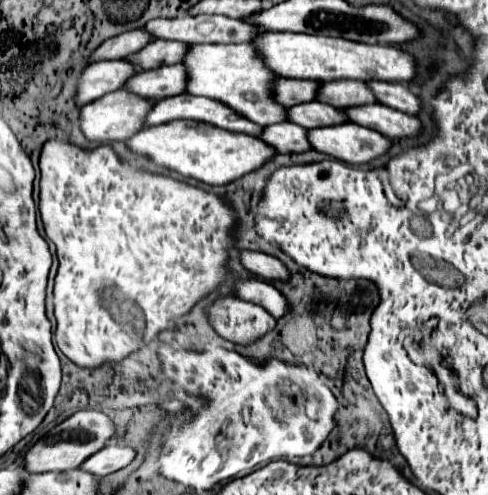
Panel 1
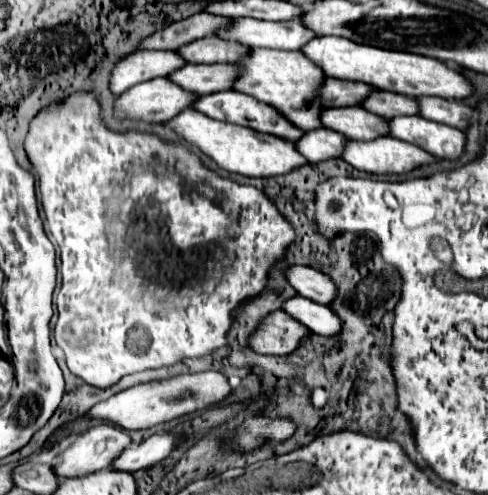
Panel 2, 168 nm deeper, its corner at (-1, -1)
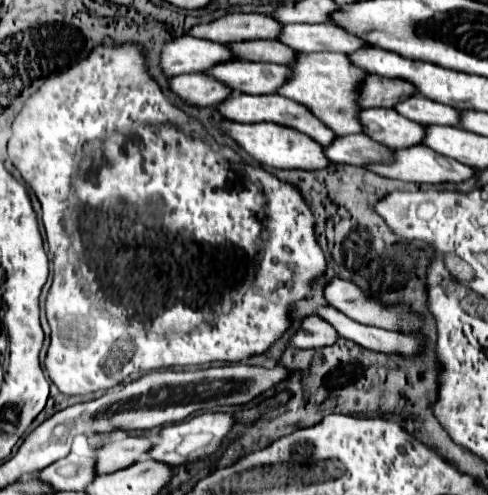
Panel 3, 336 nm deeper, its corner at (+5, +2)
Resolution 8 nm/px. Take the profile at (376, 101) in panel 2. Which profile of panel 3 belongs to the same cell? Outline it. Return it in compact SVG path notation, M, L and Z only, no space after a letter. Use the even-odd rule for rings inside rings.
M412 95L412 97L396 103L394 109L402 117L406 117L410 121L416 121L420 125L426 125L426 123L454 125L454 119L458 117L458 115L454 115L454 111L456 111L454 107L430 101L430 99L422 97L422 95Z

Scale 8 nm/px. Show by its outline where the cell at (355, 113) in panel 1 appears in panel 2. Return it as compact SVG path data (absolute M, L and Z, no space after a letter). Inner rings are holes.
M398 116L390 120L392 136L416 144L436 158L456 160L464 154L466 136L462 130L438 124L420 116Z

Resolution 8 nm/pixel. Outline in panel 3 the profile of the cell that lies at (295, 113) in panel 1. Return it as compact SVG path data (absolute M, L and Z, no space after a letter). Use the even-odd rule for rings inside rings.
M364 109L360 111L360 125L362 133L390 149L422 141L422 125L398 115L394 109Z

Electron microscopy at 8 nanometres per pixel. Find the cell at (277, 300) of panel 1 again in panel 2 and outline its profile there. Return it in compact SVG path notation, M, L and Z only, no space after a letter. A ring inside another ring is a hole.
M294 296L288 302L284 302L282 310L286 314L292 314L298 322L302 322L304 326L308 326L312 332L320 336L338 336L342 330L340 318L336 316L334 310L318 302L312 302L308 298Z

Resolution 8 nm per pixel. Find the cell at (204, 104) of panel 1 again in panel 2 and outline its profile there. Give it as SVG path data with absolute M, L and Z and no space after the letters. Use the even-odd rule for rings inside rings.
M228 90L228 92L216 92L216 94L208 94L208 96L200 96L194 106L196 110L200 110L202 114L214 118L214 120L224 120L224 122L230 122L230 124L240 124L240 126L248 126L248 128L254 128L258 132L264 132L264 134L274 134L274 136L280 136L280 138L286 138L286 140L296 140L296 138L302 138L304 130L300 130L298 126L292 126L292 122L288 122L286 118L282 118L282 114L264 104L264 102L258 102L256 98L248 96L248 94L240 94L236 90Z

